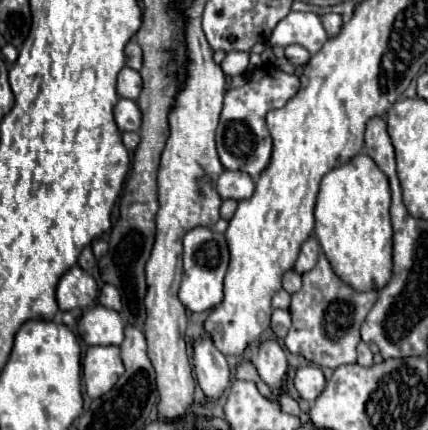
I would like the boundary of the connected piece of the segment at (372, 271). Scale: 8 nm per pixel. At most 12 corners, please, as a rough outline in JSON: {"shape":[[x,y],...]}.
{"shape":[[365,153],[321,181],[315,235],[355,291],[391,279],[387,177]]}

